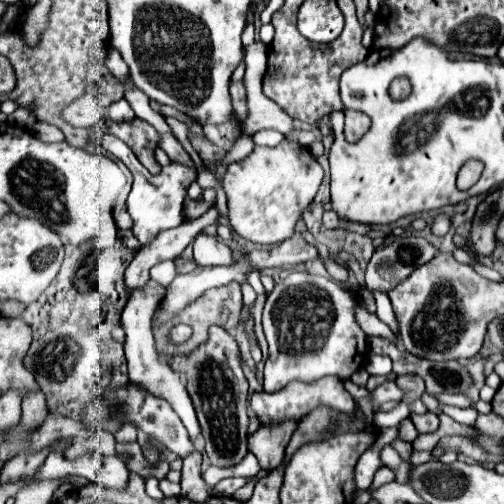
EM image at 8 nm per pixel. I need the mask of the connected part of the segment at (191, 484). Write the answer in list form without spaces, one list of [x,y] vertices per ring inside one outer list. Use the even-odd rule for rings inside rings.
[[[198,446],[192,454],[184,458],[184,468],[182,468],[182,496],[190,500],[206,500],[210,496],[208,484],[200,478],[200,464],[202,464],[202,448]]]

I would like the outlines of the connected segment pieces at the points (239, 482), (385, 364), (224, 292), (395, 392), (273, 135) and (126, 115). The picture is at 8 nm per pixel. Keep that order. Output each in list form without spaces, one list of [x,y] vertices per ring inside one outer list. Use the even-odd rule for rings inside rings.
[[[250,476],[250,478],[224,478],[224,480],[220,480],[212,490],[214,490],[214,494],[218,494],[218,496],[232,496],[238,488],[242,488],[244,484],[248,484],[248,482],[252,482],[254,478]]]
[[[372,356],[370,360],[368,360],[368,364],[366,364],[366,372],[368,374],[382,374],[382,376],[386,376],[386,374],[390,374],[392,372],[392,360],[386,356]]]
[[[232,282],[228,286],[220,286],[220,288],[210,288],[208,292],[204,292],[204,296],[200,296],[196,302],[192,302],[184,312],[179,312],[172,318],[172,322],[166,322],[160,327],[158,332],[158,344],[160,344],[160,352],[164,356],[172,356],[172,354],[178,354],[178,352],[190,352],[190,348],[194,348],[196,344],[204,342],[206,340],[206,328],[210,324],[218,324],[218,326],[224,326],[224,328],[232,328],[238,324],[240,320],[240,314],[242,314],[242,292],[240,292],[240,284],[238,282]],[[177,324],[188,324],[194,328],[194,334],[190,340],[182,342],[182,344],[176,345],[170,340],[170,330]]]
[[[393,379],[378,386],[371,392],[371,395],[373,399],[373,411],[377,413],[379,406],[387,401],[401,402],[404,393],[397,386],[396,380]]]
[[[260,130],[252,138],[256,146],[278,146],[284,140],[284,136],[278,134],[276,130]]]
[[[118,100],[114,104],[110,104],[108,108],[104,108],[104,112],[112,118],[112,120],[132,120],[134,112],[130,108],[130,104],[126,100]]]

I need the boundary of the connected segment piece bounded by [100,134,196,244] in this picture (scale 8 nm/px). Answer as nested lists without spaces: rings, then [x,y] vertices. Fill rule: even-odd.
[[[102,134],[100,144],[104,146],[106,152],[116,156],[120,162],[124,162],[126,168],[134,176],[134,188],[128,194],[126,206],[128,206],[128,214],[132,216],[132,232],[138,238],[138,242],[148,244],[156,236],[156,232],[166,230],[166,228],[176,228],[184,222],[182,204],[184,204],[188,186],[196,180],[196,170],[192,170],[184,164],[178,164],[178,162],[170,162],[170,166],[162,168],[162,172],[158,176],[152,176],[148,170],[144,170],[144,166],[138,162],[134,152],[120,138],[116,138],[112,134]]]

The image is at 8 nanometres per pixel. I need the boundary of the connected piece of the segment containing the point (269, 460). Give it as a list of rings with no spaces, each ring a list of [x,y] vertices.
[[[284,420],[282,424],[276,422],[272,426],[260,426],[250,438],[248,448],[258,458],[262,470],[272,470],[282,464],[284,448],[290,442],[298,420]]]

